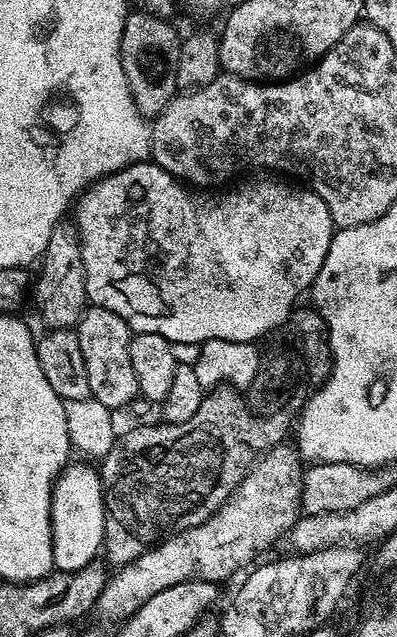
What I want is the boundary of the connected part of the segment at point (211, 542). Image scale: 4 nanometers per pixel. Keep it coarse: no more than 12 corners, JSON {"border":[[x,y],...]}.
{"border":[[266,450],[204,523],[106,581],[122,619],[156,591],[222,583],[298,521],[303,458]]}

